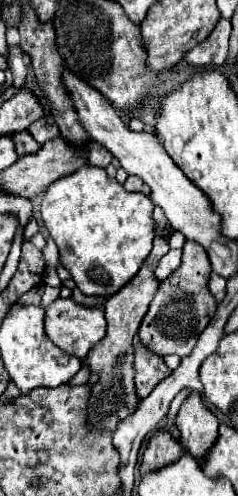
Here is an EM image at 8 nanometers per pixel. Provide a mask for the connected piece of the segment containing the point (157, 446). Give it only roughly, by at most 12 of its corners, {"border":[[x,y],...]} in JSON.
{"border":[[167,431],[151,437],[141,475],[159,471],[183,455]]}

